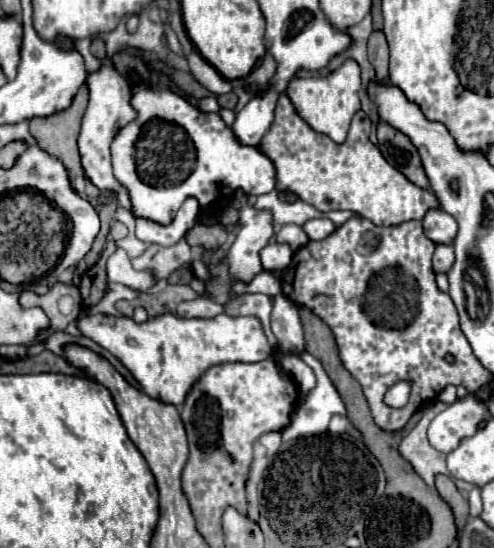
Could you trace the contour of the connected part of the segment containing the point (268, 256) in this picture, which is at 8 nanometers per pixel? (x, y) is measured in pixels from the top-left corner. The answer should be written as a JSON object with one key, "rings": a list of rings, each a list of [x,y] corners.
{"rings":[[[268,244],[262,252],[260,252],[260,258],[262,258],[262,266],[264,270],[282,270],[290,264],[292,260],[292,248],[288,244]]]}

